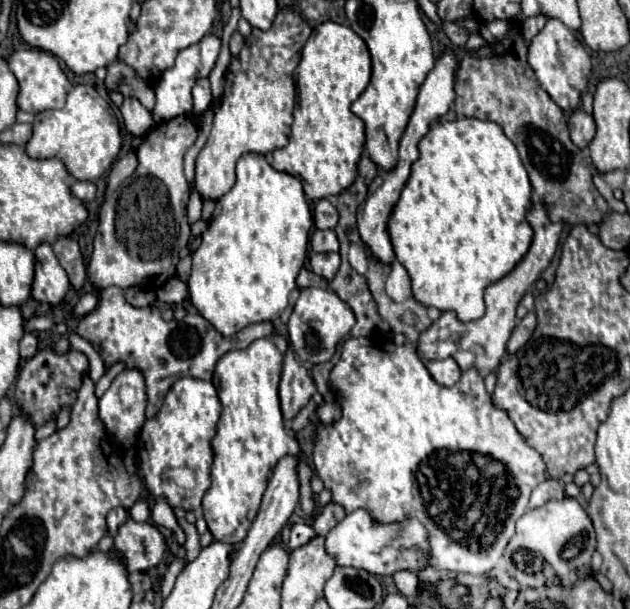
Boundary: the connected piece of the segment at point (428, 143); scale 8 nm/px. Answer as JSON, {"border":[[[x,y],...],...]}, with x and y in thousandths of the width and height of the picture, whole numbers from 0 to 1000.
{"border":[[[733,192],[689,202],[663,245],[667,258],[616,363],[629,425],[648,442],[663,498],[717,511],[727,527],[762,524],[768,475],[806,452],[844,396],[844,376],[822,373],[844,337],[838,284],[816,235],[781,199]]]}

